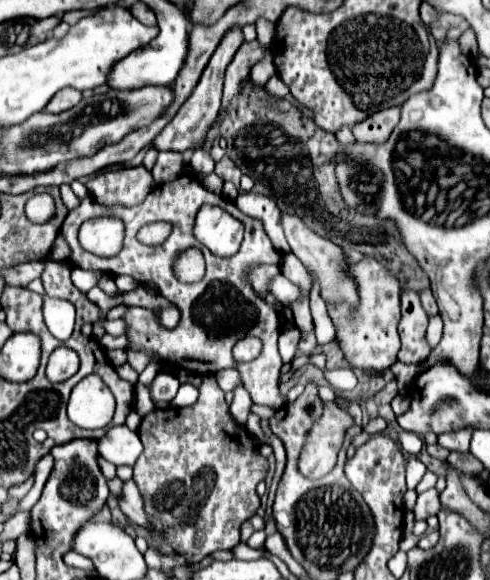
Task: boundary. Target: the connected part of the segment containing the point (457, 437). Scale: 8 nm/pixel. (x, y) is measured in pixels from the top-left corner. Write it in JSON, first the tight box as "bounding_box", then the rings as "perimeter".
{"bounding_box":[438,428,470,452],"perimeter":[[[470,428],[458,430],[458,432],[450,432],[450,434],[442,434],[438,436],[438,444],[448,448],[448,450],[456,450],[456,452],[468,452],[468,444],[470,444]]]}

